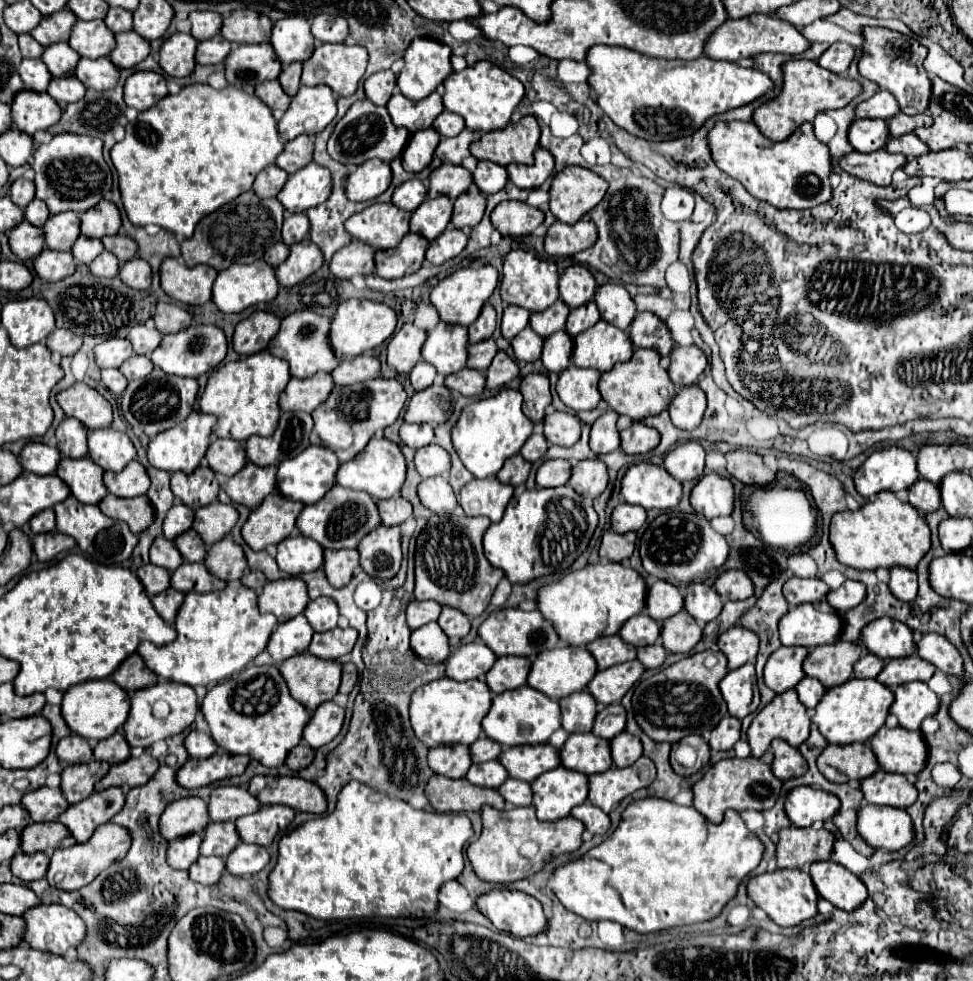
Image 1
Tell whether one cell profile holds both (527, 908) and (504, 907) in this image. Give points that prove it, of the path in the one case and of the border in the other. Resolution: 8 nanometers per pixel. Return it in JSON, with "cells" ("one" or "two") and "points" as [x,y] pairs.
{"cells":"one","points":[[515,903]]}

